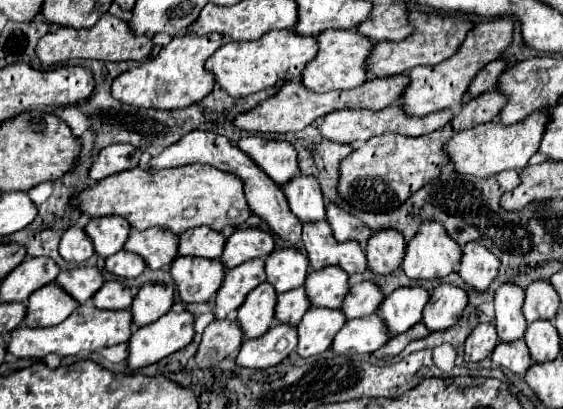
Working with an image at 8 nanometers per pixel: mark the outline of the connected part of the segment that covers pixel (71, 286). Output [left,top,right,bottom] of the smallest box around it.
[56,267,104,305]

